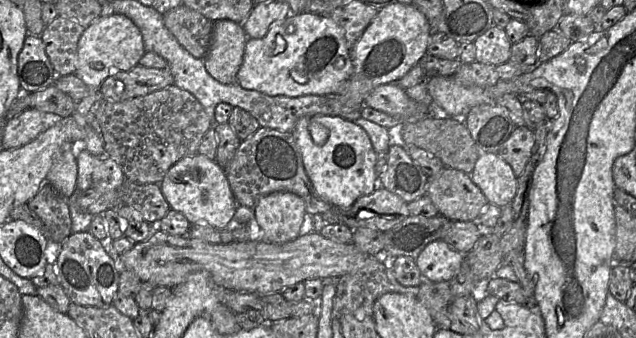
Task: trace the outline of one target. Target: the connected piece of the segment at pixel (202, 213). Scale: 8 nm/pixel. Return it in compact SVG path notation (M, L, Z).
M198 152L175 163L159 186L170 208L181 212L192 225L225 228L233 219L237 209L237 201L225 170L215 160Z

